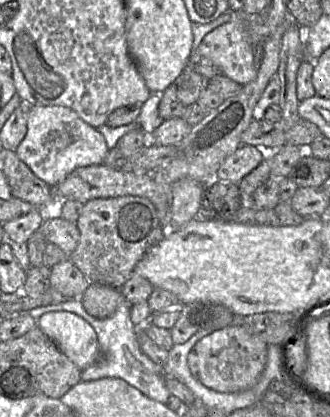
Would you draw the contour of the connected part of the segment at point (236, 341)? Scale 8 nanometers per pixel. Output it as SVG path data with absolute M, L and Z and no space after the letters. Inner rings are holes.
M230 325L205 336L190 350L187 358L192 376L221 393L234 393L252 388L267 362L268 344L250 333L244 325Z

